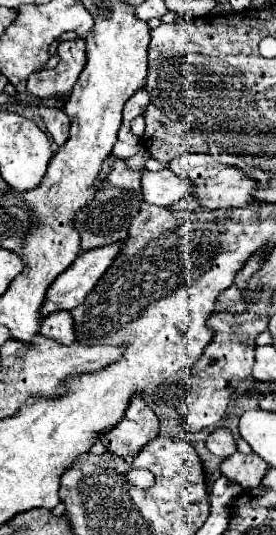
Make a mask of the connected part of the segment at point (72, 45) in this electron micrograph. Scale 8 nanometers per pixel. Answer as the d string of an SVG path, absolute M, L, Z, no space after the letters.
M67 40L59 44L59 64L51 70L41 70L29 76L27 92L39 100L57 98L65 102L73 84L85 66L85 40Z

